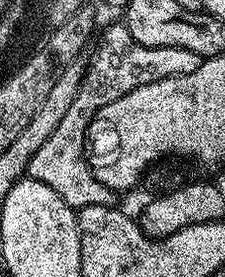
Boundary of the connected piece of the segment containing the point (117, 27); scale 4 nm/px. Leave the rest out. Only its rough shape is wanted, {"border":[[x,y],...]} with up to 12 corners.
{"border":[[122,22],[98,49],[52,138],[32,154],[29,179],[75,210],[113,205],[90,169],[94,115],[203,57],[144,46]]}

